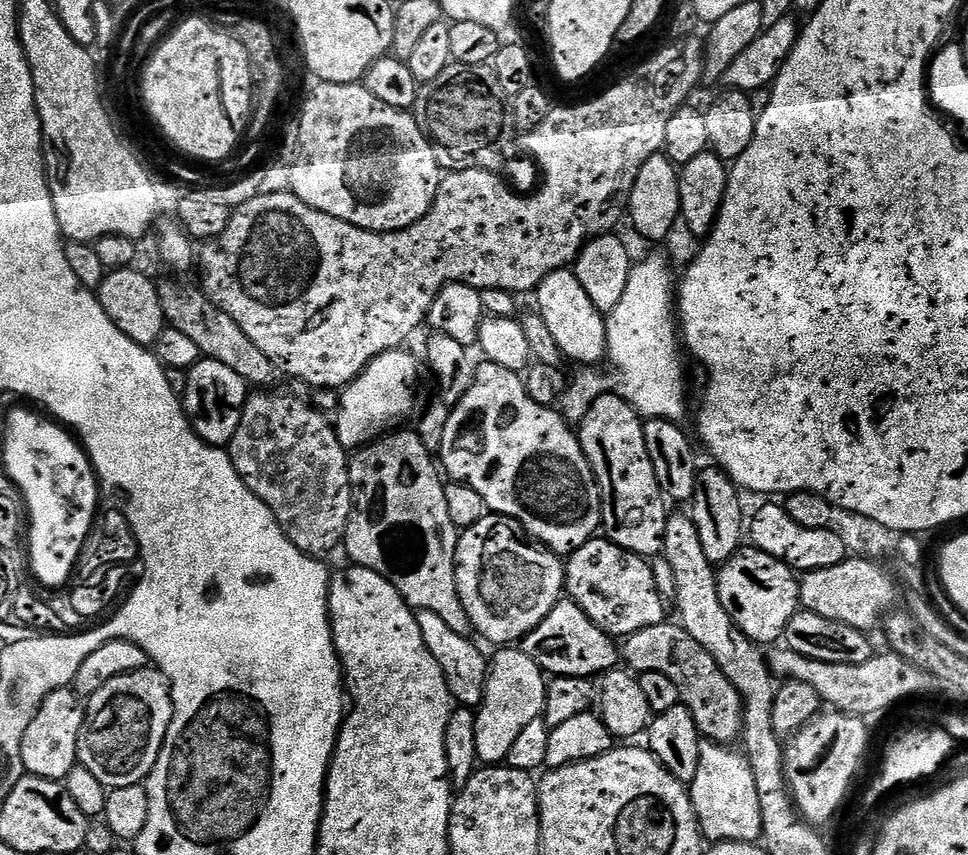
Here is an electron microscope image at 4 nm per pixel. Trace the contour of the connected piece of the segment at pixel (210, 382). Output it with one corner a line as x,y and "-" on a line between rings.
201,358
194,367
187,369
186,394
182,397
184,412
201,440
213,446
226,446
234,438
242,422
244,407
250,395
250,386
230,366

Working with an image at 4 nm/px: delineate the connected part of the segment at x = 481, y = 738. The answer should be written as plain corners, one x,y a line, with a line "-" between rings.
504,646
491,653
484,697
476,713
476,737
478,761
484,766
500,766
510,754
510,746
518,734
530,726
530,722
544,715
544,703
548,697
548,680
543,668
518,646

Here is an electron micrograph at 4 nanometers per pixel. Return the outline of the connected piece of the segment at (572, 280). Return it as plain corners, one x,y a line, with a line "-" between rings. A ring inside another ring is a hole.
559,268
557,272
551,272
536,288
534,299
537,304
535,307
545,319
547,329
551,331
564,358
577,360
580,366
596,366
599,360
607,357
608,322
605,313
596,309
594,302
590,302
575,271

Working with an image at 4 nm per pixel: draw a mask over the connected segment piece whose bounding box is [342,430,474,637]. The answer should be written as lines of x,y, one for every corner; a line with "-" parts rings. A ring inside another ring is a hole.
404,430
393,431
371,444
365,444
351,457
348,473
352,483
352,517
344,532
343,551
348,551
348,556
352,559
349,561
353,565
374,570
374,574
391,582
409,608
416,612
438,614
438,618
442,618
442,622
446,622
450,630
471,637
474,629
466,614
466,606
462,606
456,585
458,529
454,522
450,522
444,493
445,481
440,480
441,469
433,453
426,450
415,431
400,431

